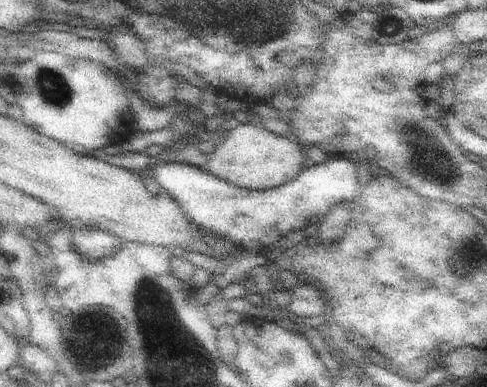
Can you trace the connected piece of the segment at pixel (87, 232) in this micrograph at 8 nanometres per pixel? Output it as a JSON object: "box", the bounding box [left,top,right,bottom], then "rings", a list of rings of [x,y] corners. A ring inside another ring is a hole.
{"box":[73,225,121,260],"rings":[[[73,225],[73,246],[91,260],[107,258],[121,250],[121,239],[95,226]]]}

